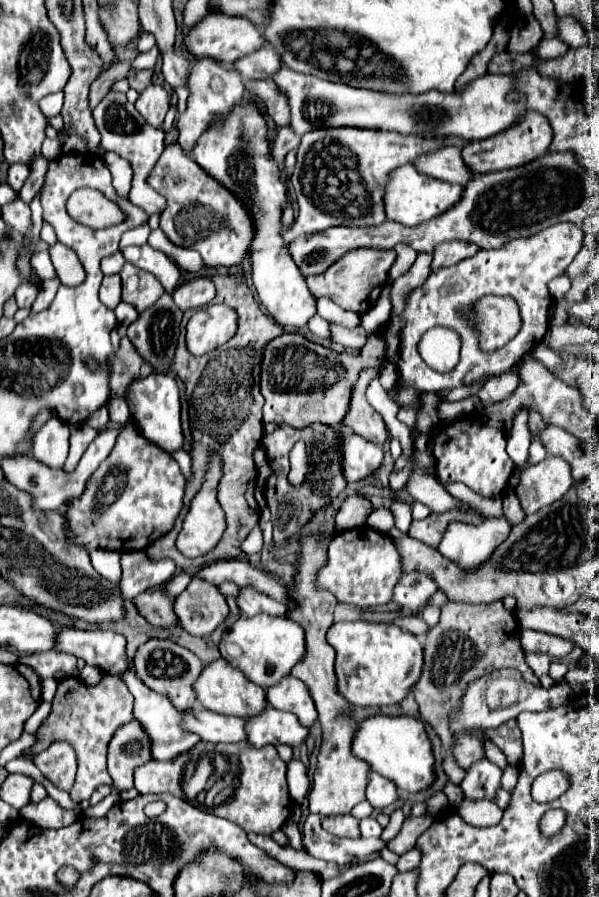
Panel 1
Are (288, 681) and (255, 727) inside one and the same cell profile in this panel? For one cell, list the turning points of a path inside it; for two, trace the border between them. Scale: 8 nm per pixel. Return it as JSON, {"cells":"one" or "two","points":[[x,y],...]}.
{"cells":"two","points":[[267,704],[270,704],[272,707],[274,707],[274,709],[278,709],[278,711],[293,713],[298,718],[298,721],[304,727],[308,728]]}

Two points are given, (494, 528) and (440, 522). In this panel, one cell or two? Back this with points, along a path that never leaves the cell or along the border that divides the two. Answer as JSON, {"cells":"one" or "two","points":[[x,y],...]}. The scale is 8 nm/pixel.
{"cells":"two","points":[[437,549],[440,543],[442,542],[444,533],[446,533],[446,529],[451,524],[455,522],[460,522],[463,524],[476,526],[486,519]]}

